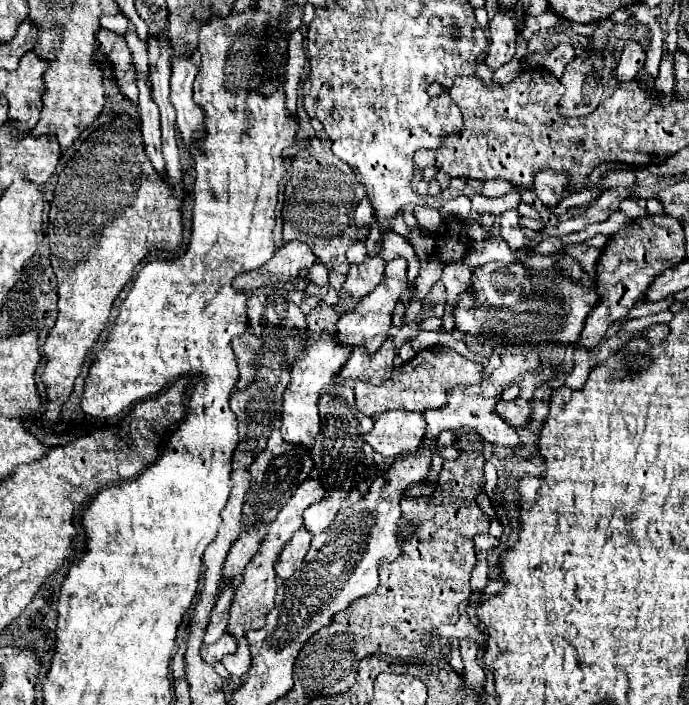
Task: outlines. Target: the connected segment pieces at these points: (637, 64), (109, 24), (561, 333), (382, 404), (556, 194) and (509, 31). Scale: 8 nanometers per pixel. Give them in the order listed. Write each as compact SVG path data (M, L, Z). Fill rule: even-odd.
M628 42L626 48L624 48L624 52L622 52L622 58L620 58L618 66L616 66L616 78L620 82L634 80L636 74L638 74L638 70L642 68L644 60L646 60L644 46L640 46L636 42Z
M116 14L116 16L102 16L102 18L100 18L100 28L116 30L116 34L120 34L120 36L128 30L128 26L132 26L132 30L134 30L132 20L128 20L124 14Z
M517 209L506 210L500 216L500 236L512 250L528 250L528 258L520 260L520 264L528 266L528 276L532 278L532 292L524 296L514 306L492 306L492 304L480 304L472 296L472 284L466 286L466 290L460 294L458 304L454 306L452 318L454 328L462 334L476 336L480 340L490 340L496 346L540 346L540 344L562 344L562 346L574 346L580 340L580 332L584 328L584 318L590 314L590 310L598 304L600 296L598 292L586 290L580 286L580 282L572 282L570 276L566 276L558 268L558 260L566 254L580 262L582 270L594 278L594 264L598 260L598 250L586 244L568 244L560 252L554 254L536 254L530 250L530 238L522 232Z
M436 346L418 352L410 362L406 362L402 368L392 370L392 378L382 382L380 386L368 386L366 382L356 382L354 392L356 392L356 408L366 414L382 414L388 410L410 410L410 412L426 412L426 410L438 410L446 406L446 394L448 390L456 386L472 386L480 384L480 374L482 374L482 364L470 362L458 352ZM458 362L458 370L456 370Z
M550 168L540 170L534 176L532 190L538 196L538 200L542 200L542 204L550 208L556 206L562 200L562 172L554 172Z
M498 10L494 20L488 26L488 32L490 32L490 46L488 46L484 62L488 64L488 68L498 70L502 64L512 60L512 56L516 52L518 34L514 28L514 16Z

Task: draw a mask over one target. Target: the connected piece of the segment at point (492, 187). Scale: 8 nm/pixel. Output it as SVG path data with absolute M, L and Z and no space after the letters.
M496 178L496 180L486 180L484 186L482 186L482 194L484 196L490 196L490 198L494 198L494 196L504 196L504 194L508 194L510 190L522 190L522 188L510 184L508 180L500 180L500 178Z

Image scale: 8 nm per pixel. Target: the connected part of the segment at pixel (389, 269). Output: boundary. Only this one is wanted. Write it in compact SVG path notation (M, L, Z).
M396 258L386 264L382 282L368 294L364 296L354 310L348 310L340 316L336 324L336 340L342 346L362 346L366 354L374 354L386 340L386 334L392 326L392 312L394 306L400 300L400 294L408 288L406 284L406 272L408 272L408 262L404 258Z

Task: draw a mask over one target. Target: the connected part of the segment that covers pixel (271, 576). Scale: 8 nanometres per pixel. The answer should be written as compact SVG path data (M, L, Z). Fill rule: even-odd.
M306 478L298 490L294 492L294 496L288 500L288 504L278 512L276 520L268 526L268 532L256 552L256 556L246 564L244 572L242 572L242 582L234 588L234 598L232 598L232 604L230 604L230 610L228 610L228 632L234 634L234 638L238 640L238 648L232 656L226 656L224 658L224 668L230 672L230 674L238 674L238 676L244 676L250 668L250 650L248 650L247 633L250 630L258 630L258 626L262 628L264 622L266 622L266 614L272 610L274 606L274 596L276 596L276 572L274 572L274 564L276 564L276 558L278 554L282 552L282 548L286 546L286 542L294 536L296 530L302 528L304 520L302 520L302 512L314 504L314 502L322 502L326 498L326 490L322 486L320 480L314 480L314 478Z

